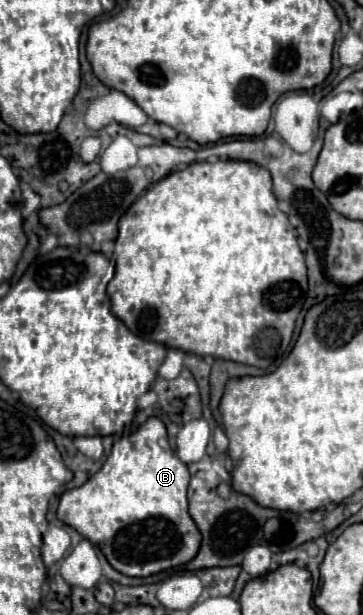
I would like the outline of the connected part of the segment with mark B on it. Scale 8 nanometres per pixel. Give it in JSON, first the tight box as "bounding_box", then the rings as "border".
{"bounding_box":[58,418,202,576],"border":[[[148,418],[136,432],[114,442],[104,466],[86,484],[62,494],[58,504],[58,520],[96,544],[114,570],[126,576],[152,576],[190,562],[200,548],[202,534],[188,512],[188,480],[190,474],[186,464],[168,444],[166,426],[158,418]]]}

